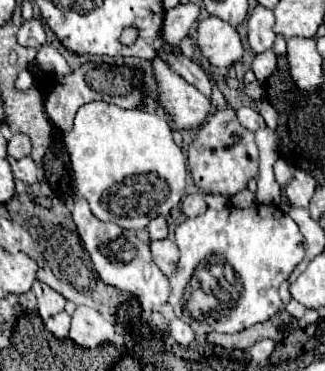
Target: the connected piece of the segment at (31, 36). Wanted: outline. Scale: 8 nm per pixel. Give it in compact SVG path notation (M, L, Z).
M37 18L25 20L17 32L17 42L21 46L31 46L31 48L39 48L45 42L45 32L43 26Z

